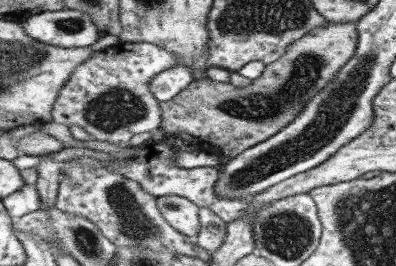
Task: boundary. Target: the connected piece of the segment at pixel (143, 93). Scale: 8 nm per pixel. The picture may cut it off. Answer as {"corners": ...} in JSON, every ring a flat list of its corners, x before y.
{"corners":[[149,42,117,43,104,51,95,51,90,59,78,64,67,83,58,92,52,108,52,121,57,124,77,124,94,139,113,143,127,144,135,137,151,133,161,122,159,102,149,90,150,80,158,73,178,64,180,58,156,44]]}

